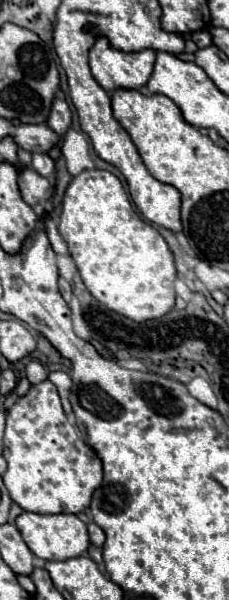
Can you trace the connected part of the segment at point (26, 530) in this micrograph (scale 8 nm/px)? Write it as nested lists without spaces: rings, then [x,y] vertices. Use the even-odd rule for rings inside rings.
[[[22,513],[16,519],[16,527],[24,539],[24,543],[30,547],[30,551],[46,561],[66,561],[88,553],[90,537],[86,523],[76,515],[38,515],[38,513]]]

